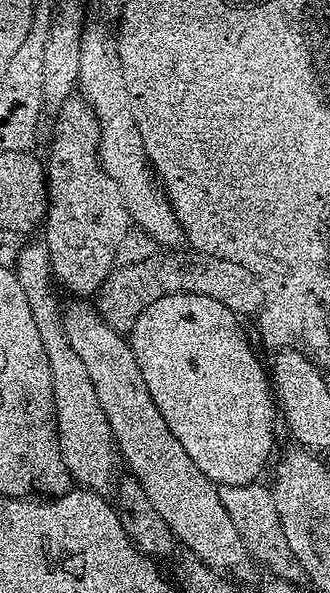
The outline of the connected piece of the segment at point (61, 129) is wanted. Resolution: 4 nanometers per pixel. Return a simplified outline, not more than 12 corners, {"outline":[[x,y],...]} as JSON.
{"outline":[[97,113],[54,119],[45,242],[58,286],[91,297],[129,230],[99,165]]}

